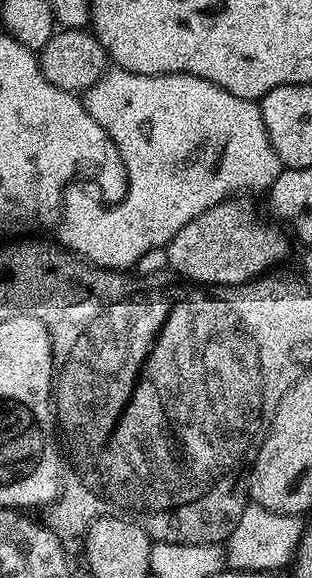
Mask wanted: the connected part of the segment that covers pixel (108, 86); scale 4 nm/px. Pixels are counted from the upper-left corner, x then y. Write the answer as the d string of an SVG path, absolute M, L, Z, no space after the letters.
M110 68L107 69L100 80L96 80L96 84L92 84L90 88L85 90L84 101L88 116L92 116L92 120L96 120L96 124L100 124L100 128L104 128L107 139L112 143L112 146L118 149L118 154L122 157L122 166L126 169L126 195L123 196L122 202L116 203L111 210L106 210L105 204L100 199L94 199L88 191L81 190L78 184L67 186L62 197L62 217L56 227L59 238L57 238L57 241L65 249L77 255L79 259L95 266L104 266L107 270L129 271L134 268L130 266L136 265L145 254L150 254L153 250L158 249L158 251L161 251L169 246L170 241L176 236L176 232L180 232L180 228L184 228L184 224L196 220L196 216L208 212L208 208L226 201L227 198L233 198L242 191L269 191L271 184L276 180L276 176L281 174L284 169L282 162L276 156L276 152L268 140L261 105L257 101L248 98L232 96L232 92L228 92L200 76L192 76L191 74L137 74L136 72Z

